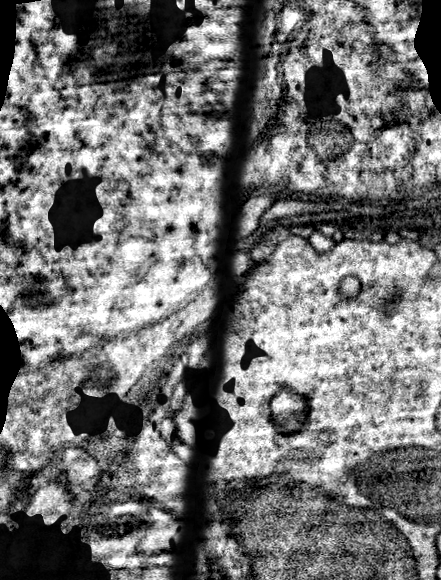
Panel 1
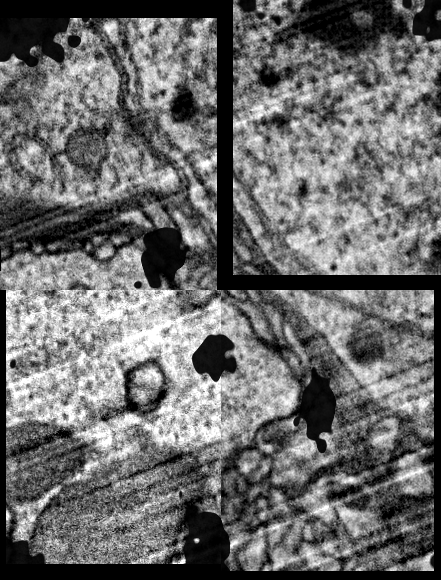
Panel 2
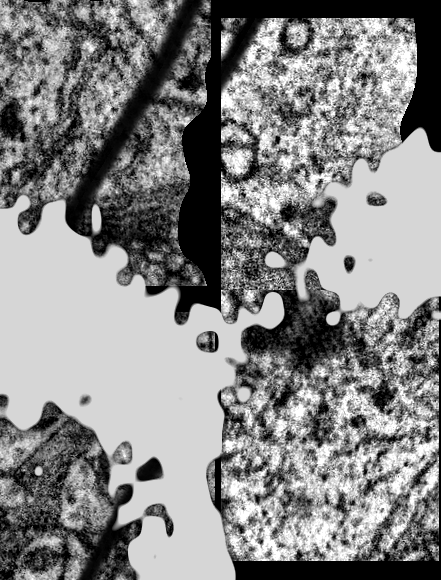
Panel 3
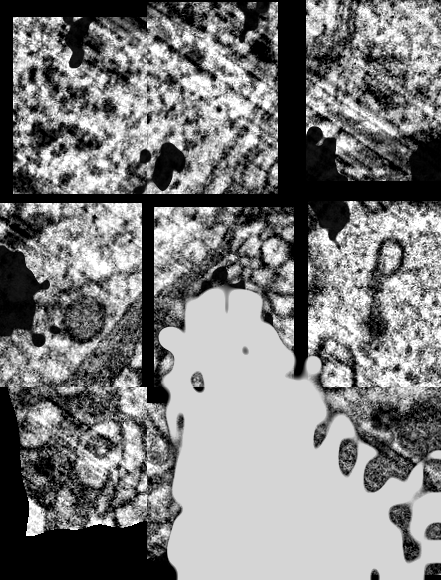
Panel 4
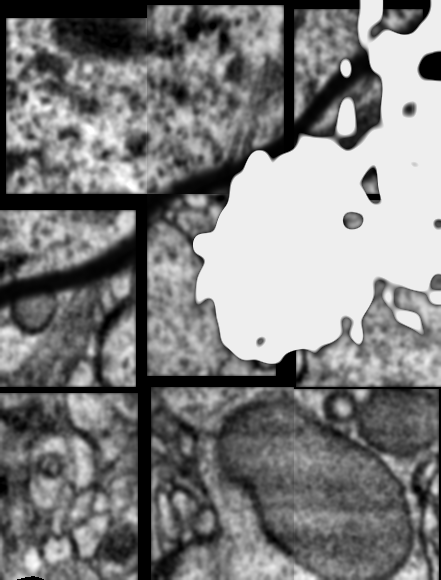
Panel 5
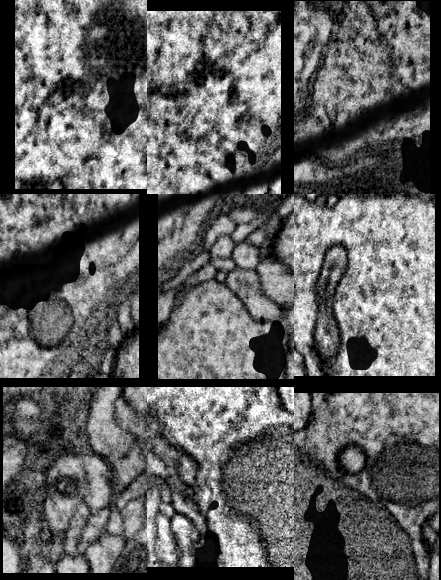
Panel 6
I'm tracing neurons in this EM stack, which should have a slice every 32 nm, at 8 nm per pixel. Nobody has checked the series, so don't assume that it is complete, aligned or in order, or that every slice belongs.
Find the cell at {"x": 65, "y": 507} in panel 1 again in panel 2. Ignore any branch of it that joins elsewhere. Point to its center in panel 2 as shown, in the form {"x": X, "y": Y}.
{"x": 411, "y": 476}

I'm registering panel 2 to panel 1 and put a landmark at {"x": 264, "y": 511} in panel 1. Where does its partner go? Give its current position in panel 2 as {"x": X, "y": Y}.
{"x": 160, "y": 488}

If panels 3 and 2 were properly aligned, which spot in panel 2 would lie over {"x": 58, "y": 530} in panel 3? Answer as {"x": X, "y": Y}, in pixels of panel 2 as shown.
{"x": 340, "y": 468}

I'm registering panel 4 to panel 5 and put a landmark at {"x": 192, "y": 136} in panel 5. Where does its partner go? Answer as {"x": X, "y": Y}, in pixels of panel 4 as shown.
{"x": 206, "y": 99}

